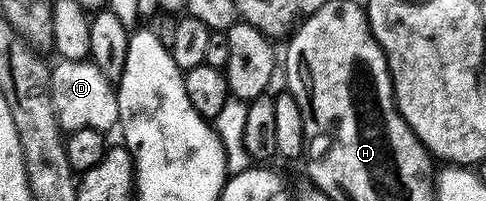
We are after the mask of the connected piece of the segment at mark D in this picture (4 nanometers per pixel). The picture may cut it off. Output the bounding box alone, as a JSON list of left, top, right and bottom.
[50,59,119,131]

